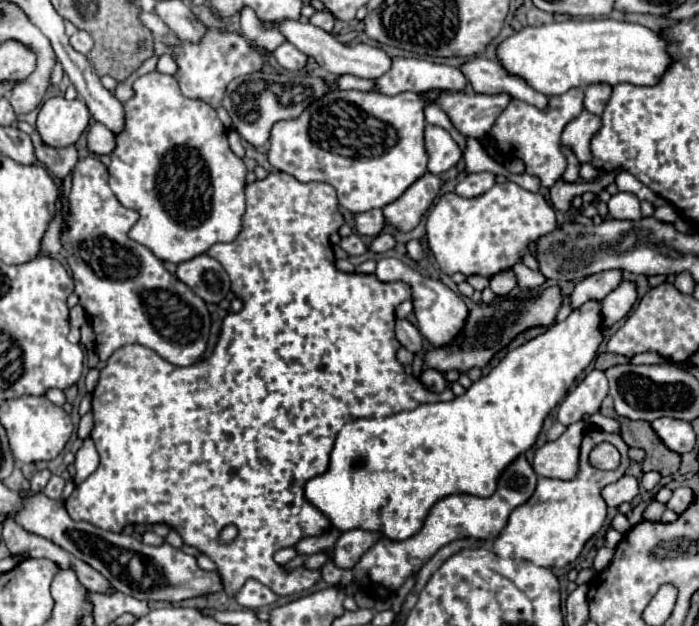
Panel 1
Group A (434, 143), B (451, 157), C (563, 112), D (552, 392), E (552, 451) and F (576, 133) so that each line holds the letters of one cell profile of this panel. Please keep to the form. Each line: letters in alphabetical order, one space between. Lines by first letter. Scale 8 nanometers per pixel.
A B
C
D
E
F

